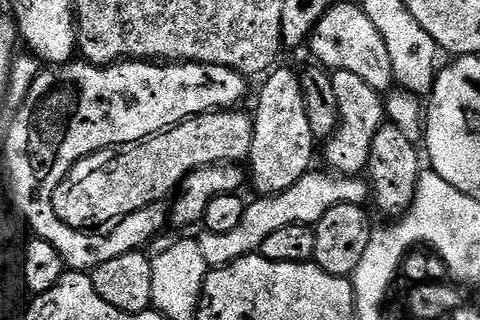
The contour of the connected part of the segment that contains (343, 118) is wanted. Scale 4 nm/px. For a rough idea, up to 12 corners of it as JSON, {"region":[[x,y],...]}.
{"region":[[333,72],[337,130],[325,160],[361,176],[386,123],[385,100],[363,78]]}

